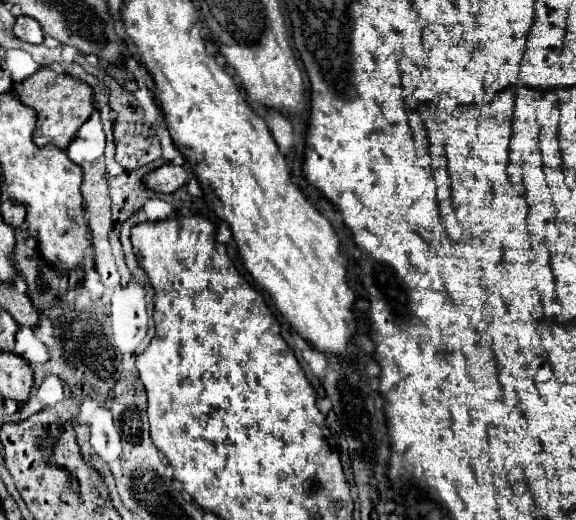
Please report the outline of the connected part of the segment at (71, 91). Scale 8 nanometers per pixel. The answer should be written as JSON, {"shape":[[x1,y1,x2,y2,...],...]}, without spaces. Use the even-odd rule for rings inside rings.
{"shape":[[40,68,38,72,34,72,22,82,20,102,34,108,38,114,36,134,34,134,36,146,54,144,62,150,68,148,68,144,76,136,76,130,90,118,94,108,92,88,86,82,74,80,72,76,66,76,66,74,56,74,52,68]]}

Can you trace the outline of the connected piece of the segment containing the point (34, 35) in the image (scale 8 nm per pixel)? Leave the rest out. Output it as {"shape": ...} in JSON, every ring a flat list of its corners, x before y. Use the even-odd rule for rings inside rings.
{"shape":[[18,16,16,18,14,34,16,34,16,38,30,42,30,44,42,44,42,40,44,40,44,32,42,32,40,24,36,20,32,20,30,16]]}

